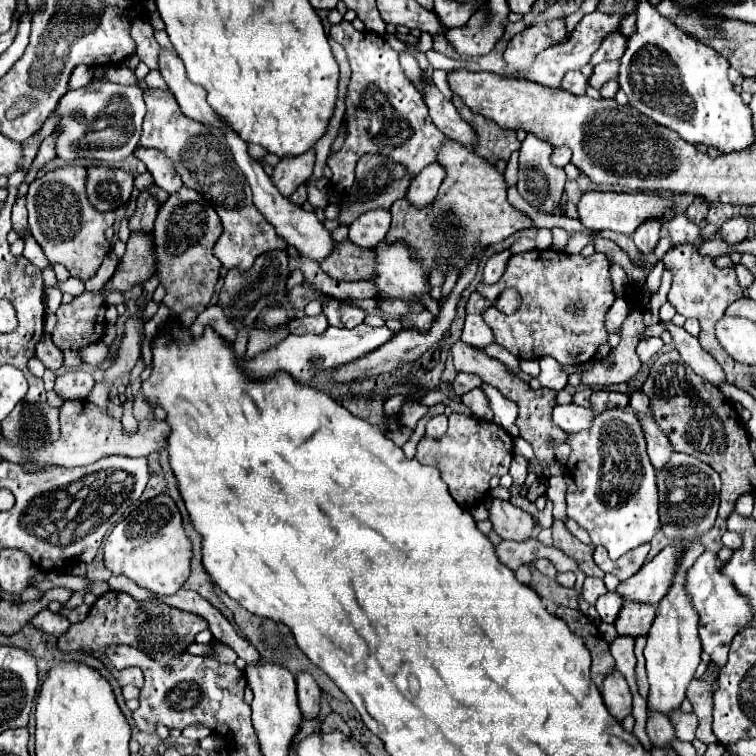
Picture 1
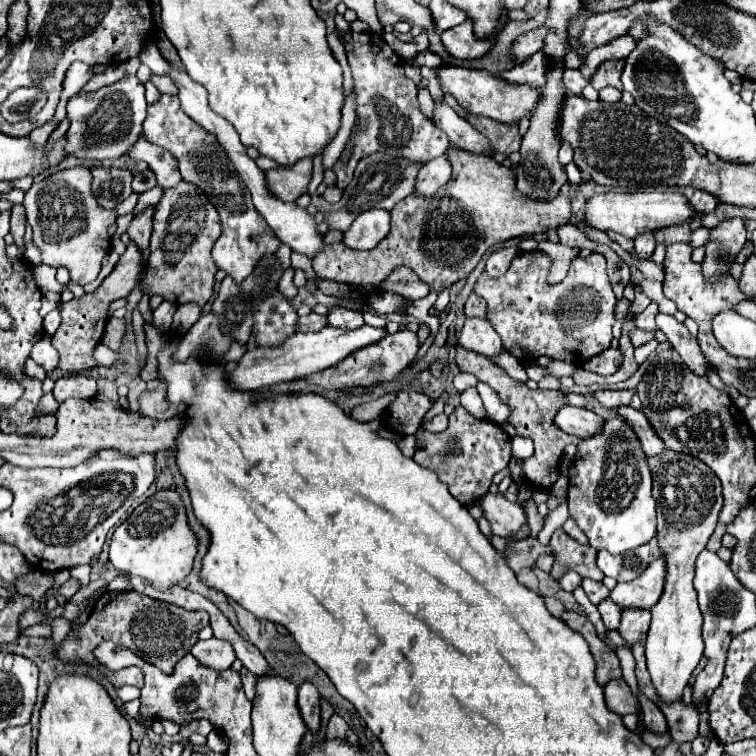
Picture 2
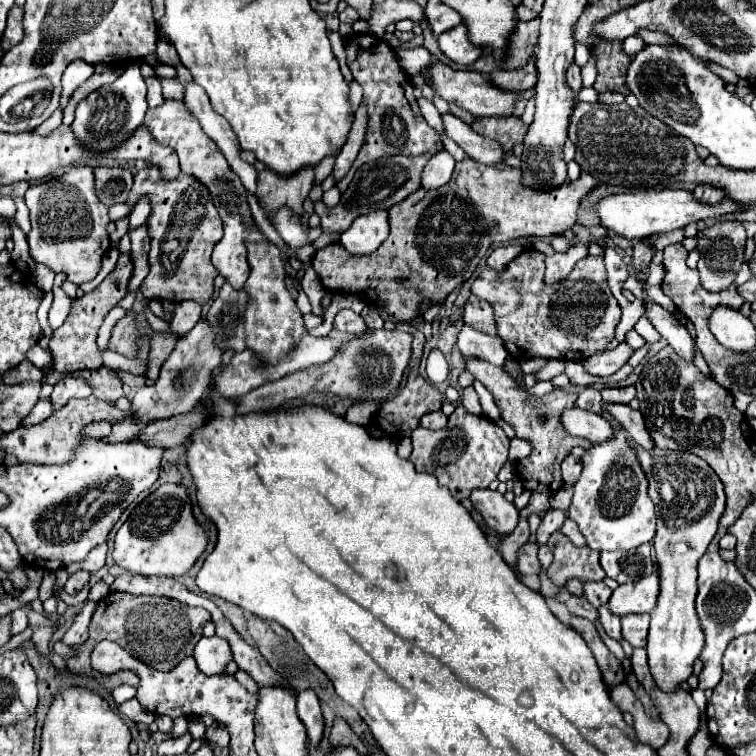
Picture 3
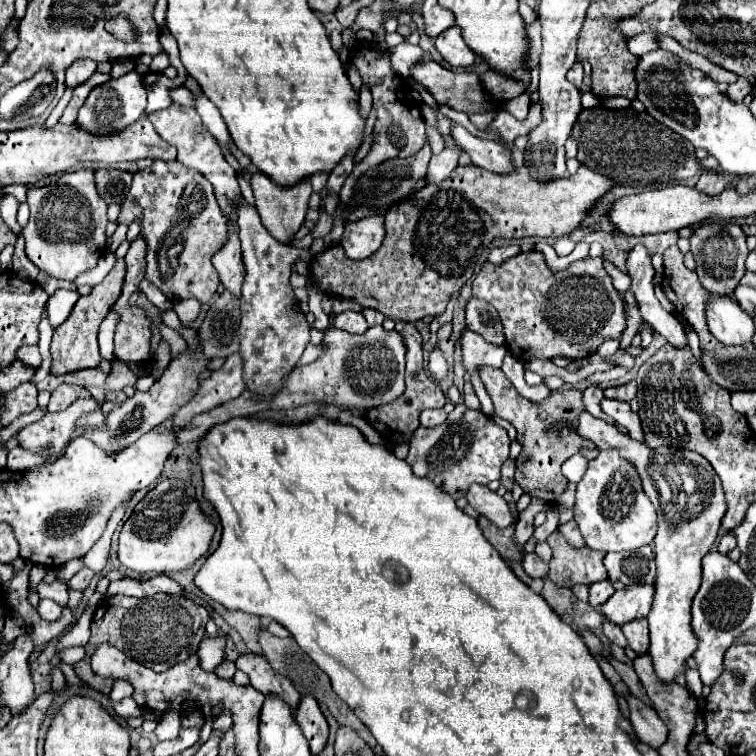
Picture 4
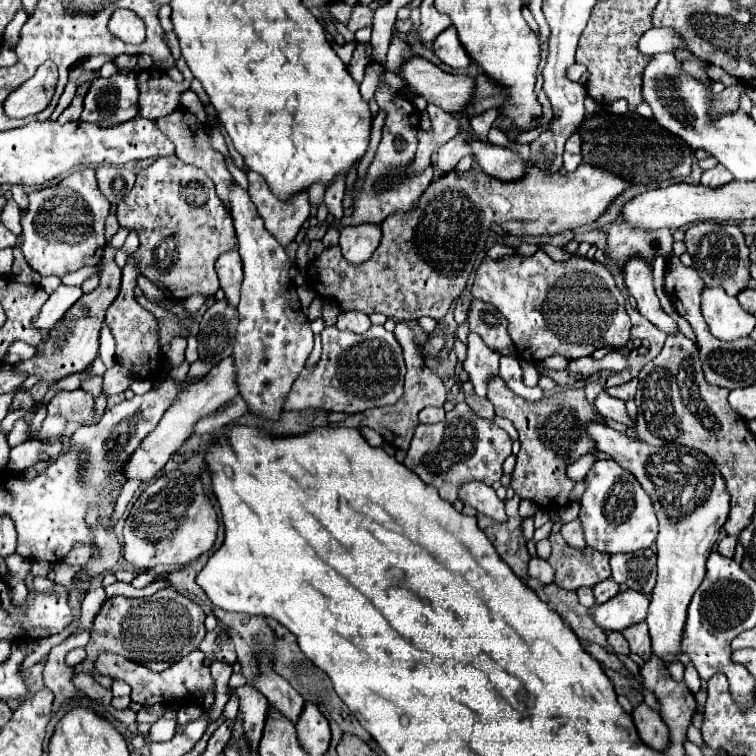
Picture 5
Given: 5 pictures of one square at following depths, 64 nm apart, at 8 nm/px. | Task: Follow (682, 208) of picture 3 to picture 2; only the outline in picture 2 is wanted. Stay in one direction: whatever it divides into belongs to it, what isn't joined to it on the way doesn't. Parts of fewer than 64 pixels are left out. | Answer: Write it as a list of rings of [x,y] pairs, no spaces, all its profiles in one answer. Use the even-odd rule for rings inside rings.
[[[648,187],[629,193],[606,192],[606,194],[596,194],[586,202],[586,222],[590,226],[604,232],[614,230],[630,240],[634,240],[644,232],[656,232],[660,228],[684,224],[694,216],[696,212],[690,208],[688,198],[678,187]]]

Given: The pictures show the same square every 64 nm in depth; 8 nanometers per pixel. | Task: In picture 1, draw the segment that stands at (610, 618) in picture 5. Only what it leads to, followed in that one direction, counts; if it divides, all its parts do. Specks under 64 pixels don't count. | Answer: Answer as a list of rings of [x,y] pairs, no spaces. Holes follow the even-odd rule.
[[[676,544],[666,546],[656,558],[644,564],[638,574],[620,582],[616,594],[628,602],[658,604],[670,588],[676,570],[676,556],[680,556],[680,548],[676,548]]]

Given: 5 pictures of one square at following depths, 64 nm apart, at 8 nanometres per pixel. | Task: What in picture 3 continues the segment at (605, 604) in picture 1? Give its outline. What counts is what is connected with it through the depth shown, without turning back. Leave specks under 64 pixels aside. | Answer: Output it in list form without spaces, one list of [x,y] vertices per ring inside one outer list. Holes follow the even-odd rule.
[[[600,606],[598,608],[600,612],[600,622],[602,622],[602,628],[604,632],[612,638],[612,640],[622,640],[622,632],[620,632],[620,620],[616,620],[616,616],[612,616],[612,612],[608,612],[606,606]]]

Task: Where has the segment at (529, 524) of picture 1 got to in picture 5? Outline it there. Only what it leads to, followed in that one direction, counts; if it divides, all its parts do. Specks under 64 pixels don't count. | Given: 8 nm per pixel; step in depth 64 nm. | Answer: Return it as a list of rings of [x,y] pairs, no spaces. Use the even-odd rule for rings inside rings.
[[[470,480],[470,482],[462,484],[458,488],[458,498],[462,500],[464,506],[472,506],[478,512],[482,512],[494,520],[504,520],[504,516],[506,516],[504,502],[496,496],[494,488],[484,482]]]

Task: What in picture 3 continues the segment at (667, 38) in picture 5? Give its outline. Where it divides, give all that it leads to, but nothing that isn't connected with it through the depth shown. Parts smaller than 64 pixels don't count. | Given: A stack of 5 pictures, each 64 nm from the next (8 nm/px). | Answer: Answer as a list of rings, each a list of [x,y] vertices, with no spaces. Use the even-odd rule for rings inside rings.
[[[630,36],[624,40],[624,52],[628,52],[630,56],[634,56],[634,52],[640,52],[640,48],[644,50],[646,42],[640,36]]]

